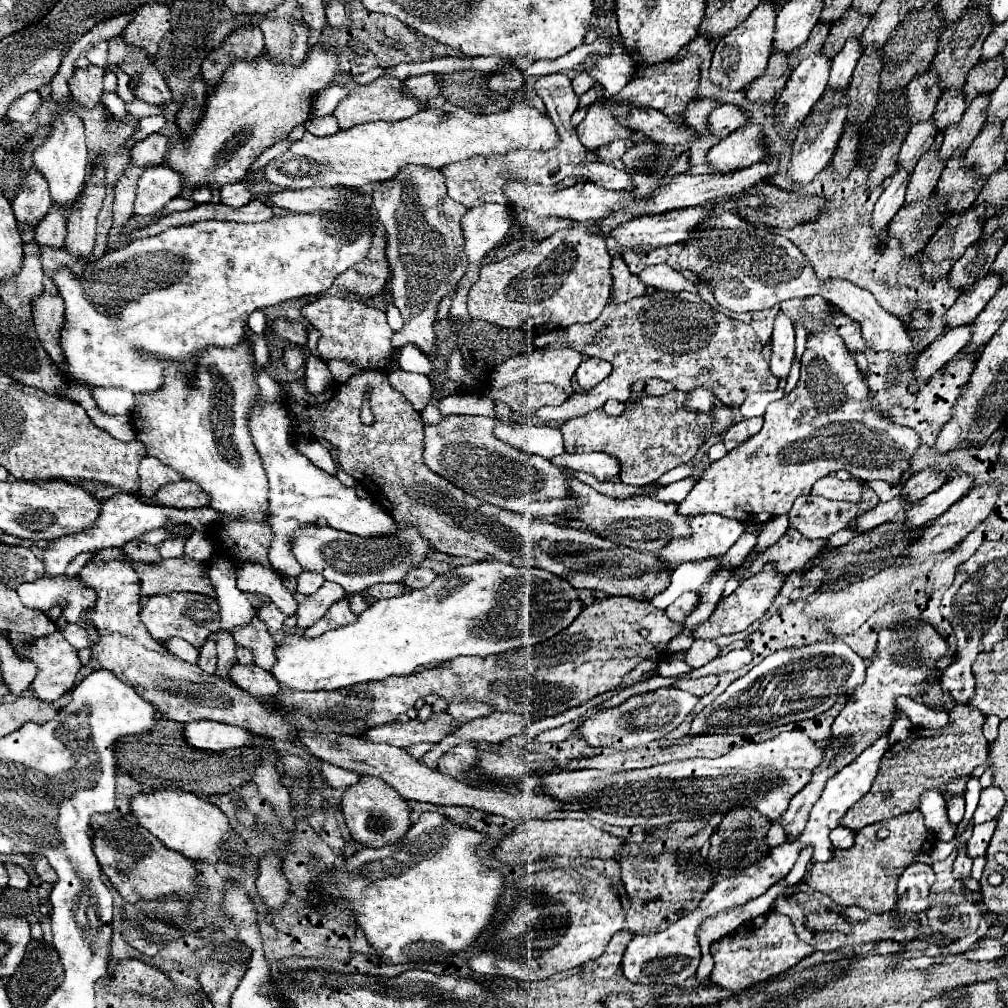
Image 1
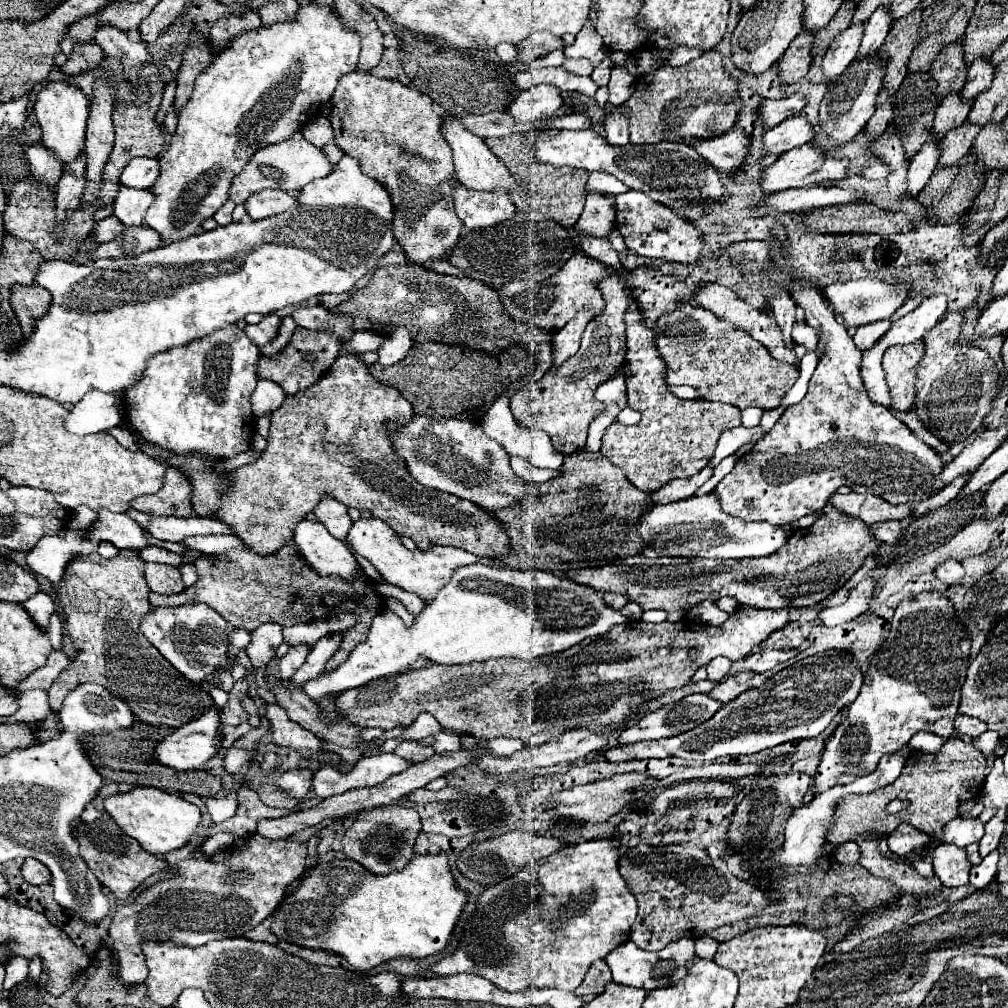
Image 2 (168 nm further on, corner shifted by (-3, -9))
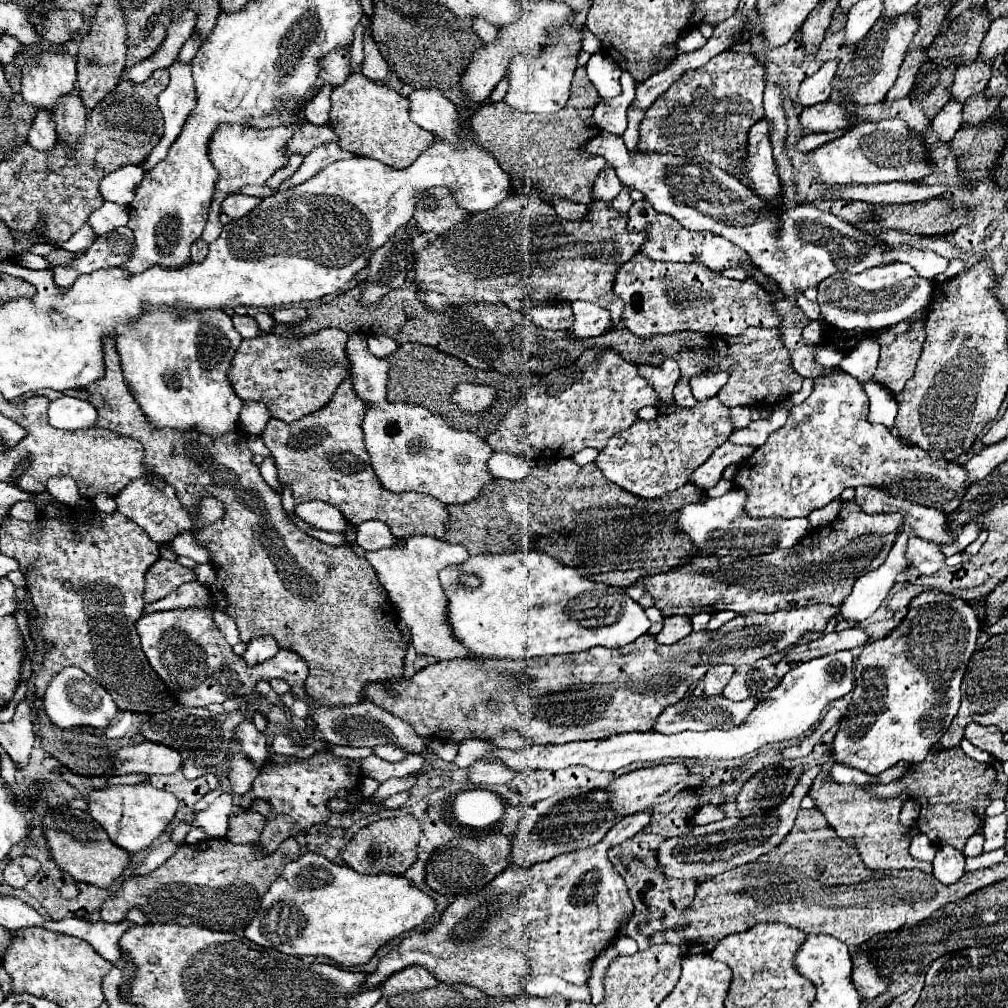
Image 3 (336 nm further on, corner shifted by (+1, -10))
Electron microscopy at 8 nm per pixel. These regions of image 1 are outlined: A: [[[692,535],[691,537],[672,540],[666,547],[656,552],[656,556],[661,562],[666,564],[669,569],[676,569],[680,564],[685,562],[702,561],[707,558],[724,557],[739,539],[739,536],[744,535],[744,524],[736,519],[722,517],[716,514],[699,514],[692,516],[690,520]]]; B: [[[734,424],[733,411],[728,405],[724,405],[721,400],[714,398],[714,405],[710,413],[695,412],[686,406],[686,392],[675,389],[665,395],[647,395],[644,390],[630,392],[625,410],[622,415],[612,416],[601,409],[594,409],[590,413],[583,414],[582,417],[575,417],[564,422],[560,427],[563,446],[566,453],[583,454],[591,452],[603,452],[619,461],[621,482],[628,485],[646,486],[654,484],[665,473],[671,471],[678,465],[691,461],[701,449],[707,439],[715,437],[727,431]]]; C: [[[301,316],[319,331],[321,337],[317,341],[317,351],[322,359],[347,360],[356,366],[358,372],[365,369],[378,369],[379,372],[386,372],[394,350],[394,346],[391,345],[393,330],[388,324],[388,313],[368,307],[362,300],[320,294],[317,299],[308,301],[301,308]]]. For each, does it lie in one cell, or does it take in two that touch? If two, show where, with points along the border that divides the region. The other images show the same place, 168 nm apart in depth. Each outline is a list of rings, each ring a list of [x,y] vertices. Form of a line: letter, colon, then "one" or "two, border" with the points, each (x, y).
A: one
B: one
C: one

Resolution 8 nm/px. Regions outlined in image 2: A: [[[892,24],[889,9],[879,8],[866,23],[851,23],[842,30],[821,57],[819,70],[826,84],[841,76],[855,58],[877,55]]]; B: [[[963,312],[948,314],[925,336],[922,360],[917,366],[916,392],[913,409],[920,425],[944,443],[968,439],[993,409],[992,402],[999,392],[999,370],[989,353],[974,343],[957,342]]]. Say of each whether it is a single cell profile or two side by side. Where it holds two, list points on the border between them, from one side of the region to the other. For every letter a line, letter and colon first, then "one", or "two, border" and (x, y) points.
A: two, border (865, 23), (859, 41), (857, 56)
B: one

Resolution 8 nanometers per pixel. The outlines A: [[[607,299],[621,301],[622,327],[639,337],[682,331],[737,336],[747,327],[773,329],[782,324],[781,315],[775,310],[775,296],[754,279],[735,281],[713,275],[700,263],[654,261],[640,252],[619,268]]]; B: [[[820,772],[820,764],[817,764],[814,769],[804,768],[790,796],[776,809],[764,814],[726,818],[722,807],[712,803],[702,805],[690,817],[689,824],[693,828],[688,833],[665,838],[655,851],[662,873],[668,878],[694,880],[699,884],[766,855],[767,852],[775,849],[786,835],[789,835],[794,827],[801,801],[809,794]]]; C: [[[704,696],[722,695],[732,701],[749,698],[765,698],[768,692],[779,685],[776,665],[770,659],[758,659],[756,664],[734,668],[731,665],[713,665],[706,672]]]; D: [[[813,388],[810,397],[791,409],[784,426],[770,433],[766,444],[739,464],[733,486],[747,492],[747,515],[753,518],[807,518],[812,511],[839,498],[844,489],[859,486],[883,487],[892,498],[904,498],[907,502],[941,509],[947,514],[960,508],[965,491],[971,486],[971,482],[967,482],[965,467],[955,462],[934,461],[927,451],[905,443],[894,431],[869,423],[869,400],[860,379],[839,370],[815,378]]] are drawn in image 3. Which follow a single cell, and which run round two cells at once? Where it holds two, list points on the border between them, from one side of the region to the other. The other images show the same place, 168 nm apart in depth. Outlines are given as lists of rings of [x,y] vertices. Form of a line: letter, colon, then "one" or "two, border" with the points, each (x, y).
A: one
B: two, border (725, 818), (722, 817), (707, 824), (693, 826)
C: two, border (736, 668), (722, 690), (722, 694)
D: one

